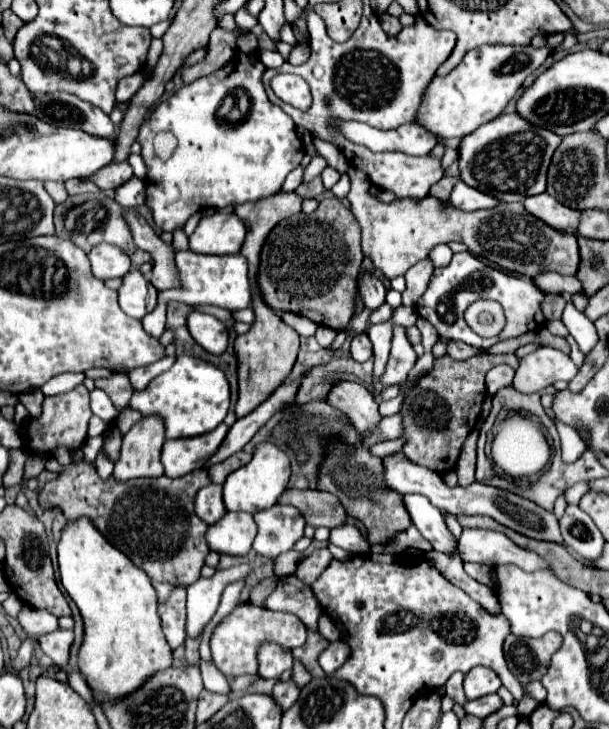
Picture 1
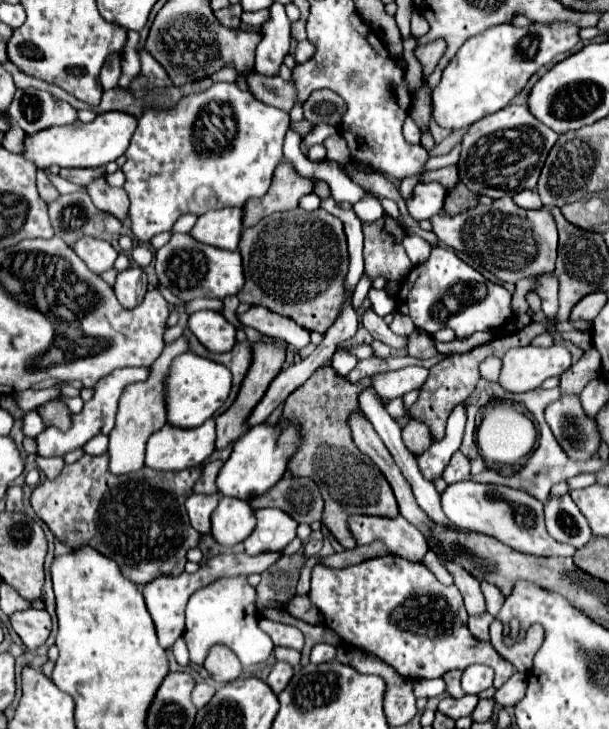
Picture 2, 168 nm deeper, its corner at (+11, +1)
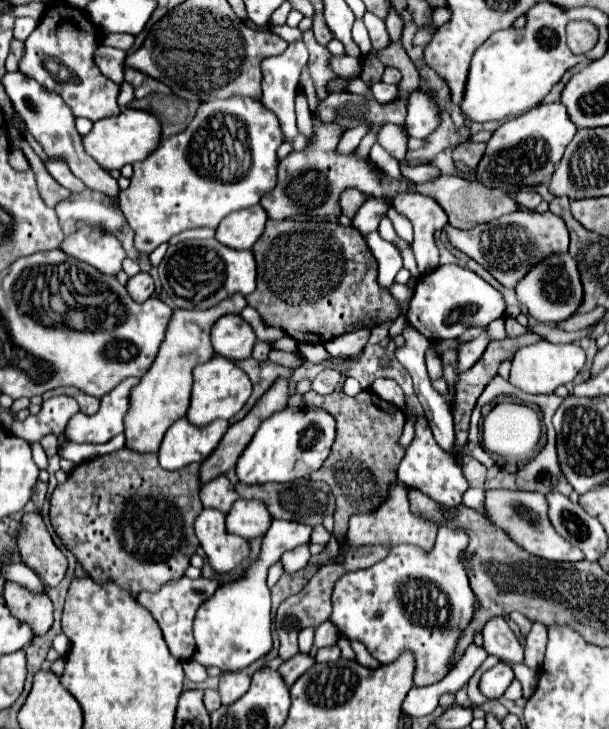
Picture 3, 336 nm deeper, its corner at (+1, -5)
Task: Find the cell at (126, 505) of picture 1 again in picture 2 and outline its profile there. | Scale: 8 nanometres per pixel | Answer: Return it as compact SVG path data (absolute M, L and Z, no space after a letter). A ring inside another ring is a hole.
M83 456L73 464L67 464L61 474L53 480L45 480L31 492L31 506L35 514L51 528L51 532L69 548L91 546L107 558L115 560L125 574L125 578L135 584L149 584L157 576L173 576L185 570L187 550L199 544L201 534L189 526L187 510L183 506L185 498L193 494L193 484L201 476L201 468L179 470L173 474L157 472L151 468L141 468L139 472L113 476L107 468L109 456Z

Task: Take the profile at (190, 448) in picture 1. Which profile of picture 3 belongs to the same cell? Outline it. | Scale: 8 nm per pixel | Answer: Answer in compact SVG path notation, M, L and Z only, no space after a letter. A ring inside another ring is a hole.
M179 418L165 434L159 450L159 464L165 470L179 470L191 462L203 462L227 432L227 420L213 420L207 426L193 426Z

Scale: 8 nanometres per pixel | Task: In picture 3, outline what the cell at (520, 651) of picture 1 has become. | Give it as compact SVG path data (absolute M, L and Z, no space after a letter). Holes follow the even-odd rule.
M539 622L533 624L525 638L525 664L533 670L539 670L545 656L545 644L547 644L547 628Z

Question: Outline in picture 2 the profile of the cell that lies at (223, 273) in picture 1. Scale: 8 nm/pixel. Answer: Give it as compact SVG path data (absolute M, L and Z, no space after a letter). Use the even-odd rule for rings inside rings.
M173 234L169 244L157 250L155 270L159 282L185 302L195 298L223 300L227 296L235 296L243 286L243 266L241 266L241 254L237 250L231 252L231 250L213 248L193 240L189 234Z

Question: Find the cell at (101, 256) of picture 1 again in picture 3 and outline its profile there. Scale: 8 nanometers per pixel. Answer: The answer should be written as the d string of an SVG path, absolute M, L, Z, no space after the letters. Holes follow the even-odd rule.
M83 226L79 232L65 236L63 246L59 248L67 252L67 256L87 262L103 274L117 274L125 258L121 242L113 234L95 226Z

